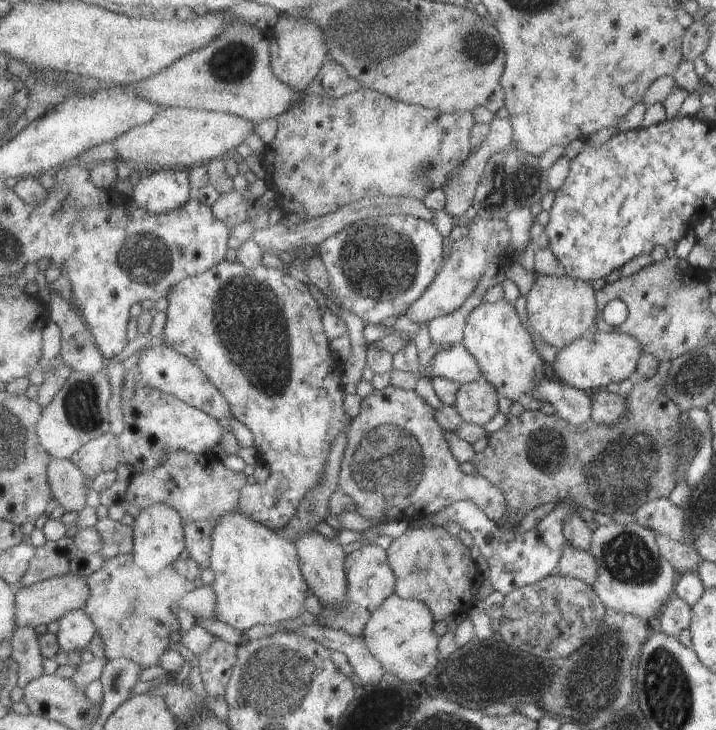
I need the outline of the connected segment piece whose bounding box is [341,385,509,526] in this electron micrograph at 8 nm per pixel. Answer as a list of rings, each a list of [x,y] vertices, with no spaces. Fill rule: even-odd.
[[[389,385],[364,398],[361,414],[353,419],[341,486],[355,500],[358,512],[380,524],[406,520],[412,526],[416,520],[424,520],[426,516],[435,515],[464,499],[479,504],[494,523],[504,523],[509,518],[509,500],[505,492],[488,477],[466,474],[460,464],[446,438],[445,428],[437,419],[437,409],[416,388],[407,390]]]

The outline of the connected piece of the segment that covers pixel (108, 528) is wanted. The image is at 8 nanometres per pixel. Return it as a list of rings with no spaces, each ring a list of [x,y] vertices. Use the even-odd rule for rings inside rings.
[[[104,517],[96,524],[101,532],[105,545],[102,555],[106,558],[114,558],[121,554],[135,552],[135,528],[122,524],[112,517]]]

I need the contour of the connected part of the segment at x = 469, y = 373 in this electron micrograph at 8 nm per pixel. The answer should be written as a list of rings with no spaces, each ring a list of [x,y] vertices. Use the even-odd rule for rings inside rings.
[[[465,344],[447,351],[440,351],[433,358],[433,377],[446,377],[466,384],[487,381],[478,359],[466,348]]]

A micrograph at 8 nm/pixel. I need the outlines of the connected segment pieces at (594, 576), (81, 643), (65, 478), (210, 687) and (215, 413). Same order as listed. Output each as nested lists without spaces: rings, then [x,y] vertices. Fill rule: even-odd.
[[[566,544],[566,551],[559,568],[559,574],[584,580],[592,587],[598,584],[600,578],[599,566],[592,552],[578,550],[572,544]]]
[[[85,609],[69,612],[59,621],[59,641],[66,652],[86,651],[99,634],[98,627]]]
[[[56,457],[49,466],[49,479],[56,502],[67,512],[79,513],[89,506],[88,497],[93,491],[90,478],[72,459]]]
[[[217,637],[214,646],[206,654],[199,656],[201,676],[208,695],[206,702],[209,696],[226,696],[226,690],[234,676],[238,649],[239,645]]]
[[[160,339],[155,340],[151,348],[142,354],[135,368],[142,373],[143,379],[151,387],[156,387],[157,389],[162,389],[164,392],[175,394],[180,400],[186,401],[188,404],[194,405],[196,408],[209,413],[214,418],[217,418],[226,428],[230,429],[230,420],[234,420],[235,417],[234,412],[232,412],[232,407],[230,406],[230,401],[210,378],[208,378],[208,375],[184,353],[178,352],[175,348],[162,343]]]

